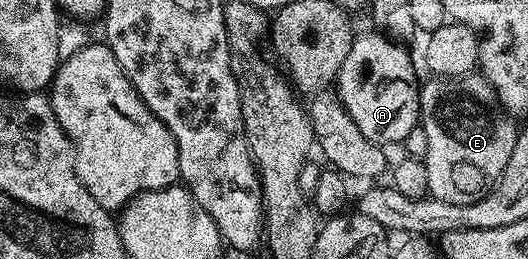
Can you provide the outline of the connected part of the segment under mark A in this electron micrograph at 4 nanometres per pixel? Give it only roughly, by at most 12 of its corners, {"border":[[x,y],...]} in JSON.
{"border":[[359,34],[336,80],[368,141],[420,123],[420,78],[401,42]]}

